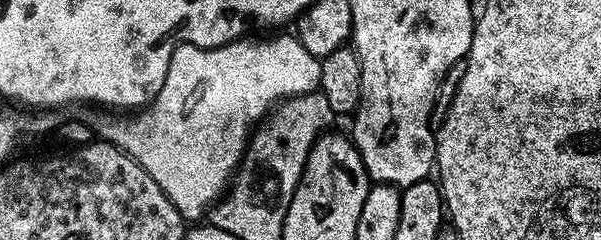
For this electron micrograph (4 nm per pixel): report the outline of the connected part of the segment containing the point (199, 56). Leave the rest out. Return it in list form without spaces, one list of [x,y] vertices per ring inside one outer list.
[[[287,31],[280,33],[283,33],[280,37],[271,37],[268,41],[240,39],[238,41],[230,41],[227,45],[222,45],[216,49],[198,49],[195,45],[192,45],[190,49],[185,49],[180,44],[174,46],[169,53],[165,81],[159,94],[155,96],[155,100],[134,115],[107,115],[111,117],[105,118],[99,125],[98,136],[130,155],[149,174],[150,178],[165,191],[166,197],[177,207],[178,213],[182,215],[186,222],[191,223],[191,221],[199,218],[202,214],[204,216],[215,201],[224,194],[232,173],[238,168],[239,161],[243,157],[243,152],[246,149],[252,129],[268,114],[268,111],[274,109],[276,105],[286,101],[289,97],[300,97],[302,93],[314,93],[319,89],[319,84],[321,83],[320,58],[309,55],[309,51],[305,51],[305,47],[301,47],[298,36],[291,34],[290,37]]]

